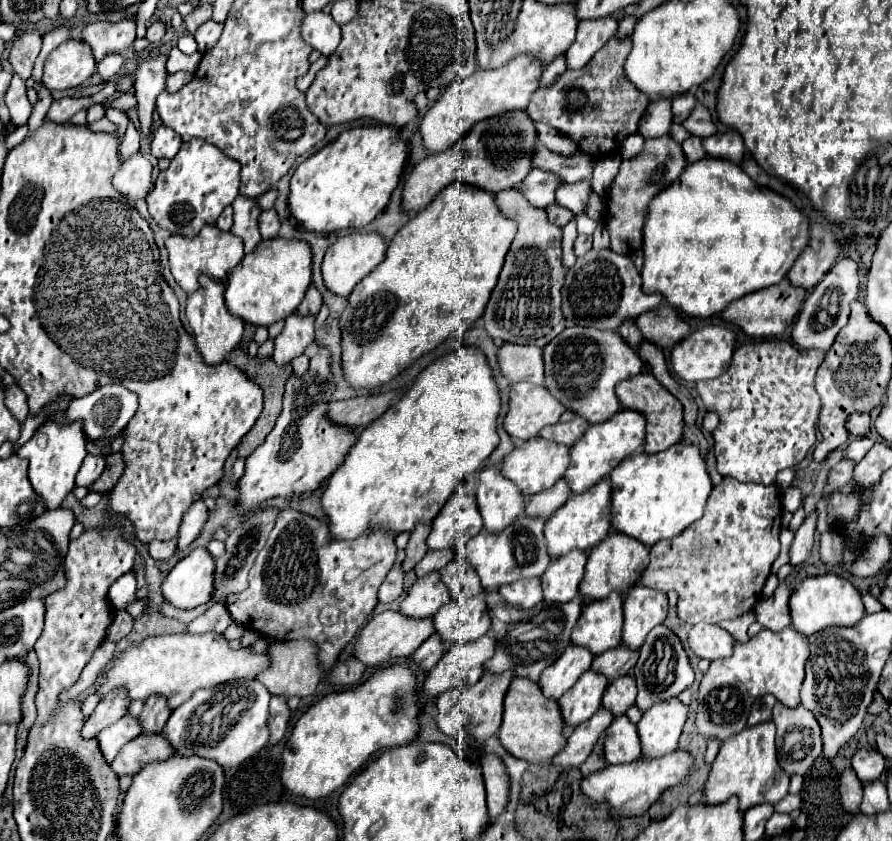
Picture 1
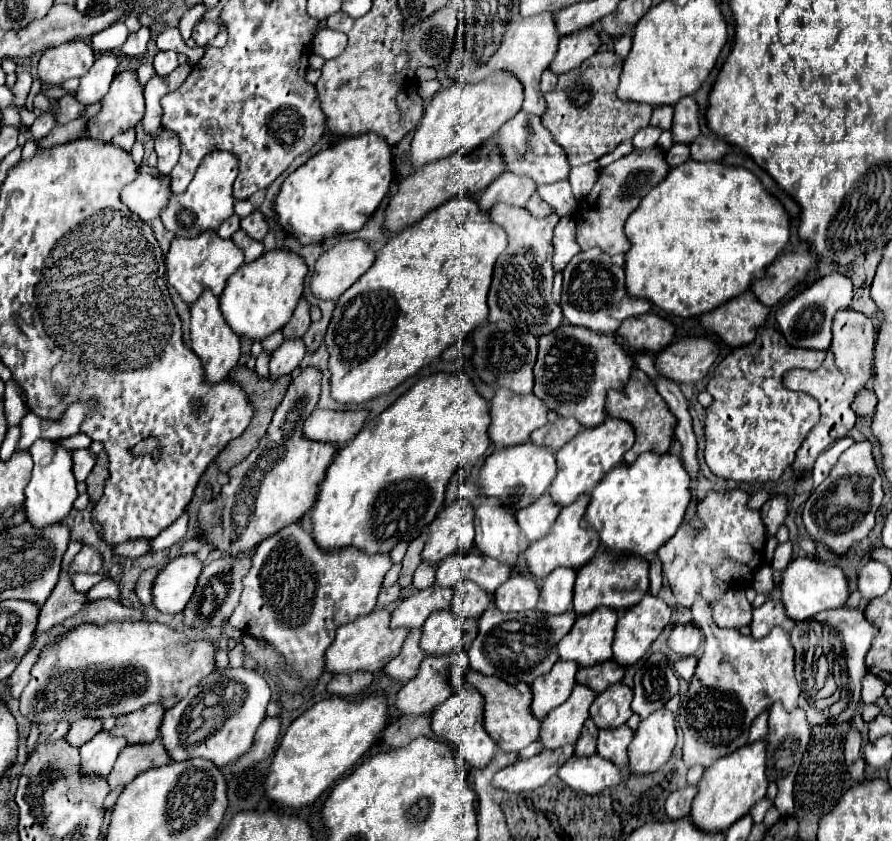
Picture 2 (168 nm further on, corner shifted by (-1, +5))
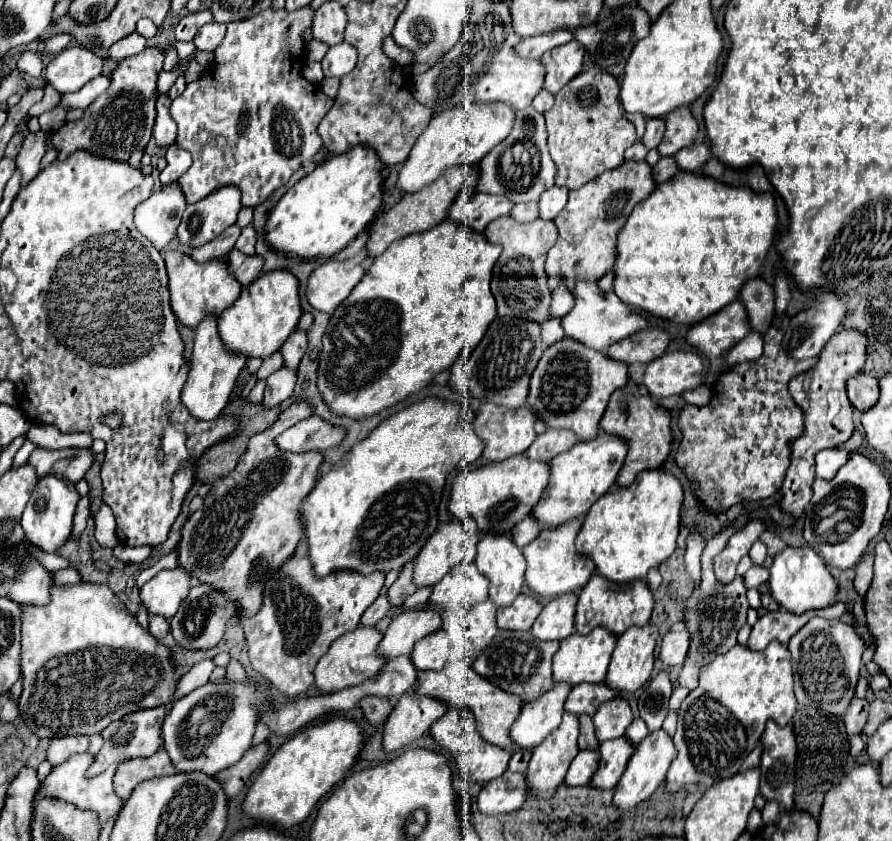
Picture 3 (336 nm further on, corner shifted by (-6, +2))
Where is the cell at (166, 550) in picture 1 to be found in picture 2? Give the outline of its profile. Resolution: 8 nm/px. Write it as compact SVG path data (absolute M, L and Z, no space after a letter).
M133 540L133 542L125 542L125 544L115 544L111 548L115 554L119 554L123 558L137 558L137 556L149 552L149 540Z

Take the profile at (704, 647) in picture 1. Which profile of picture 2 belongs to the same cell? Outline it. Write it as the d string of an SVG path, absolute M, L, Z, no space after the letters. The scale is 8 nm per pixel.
M677 624L669 638L667 638L667 646L671 652L675 652L677 656L687 656L687 654L695 654L701 648L701 630L693 624Z

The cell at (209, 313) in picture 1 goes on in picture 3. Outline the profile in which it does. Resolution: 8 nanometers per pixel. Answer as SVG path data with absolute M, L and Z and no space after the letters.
M216 315L204 317L204 321L196 327L196 339L194 339L194 353L190 359L190 375L186 381L186 387L182 389L182 403L188 407L190 415L202 421L216 419L222 409L228 403L228 397L234 389L234 383L238 379L240 369L244 367L246 357L242 353L230 353L226 349L224 341L218 337L218 319Z

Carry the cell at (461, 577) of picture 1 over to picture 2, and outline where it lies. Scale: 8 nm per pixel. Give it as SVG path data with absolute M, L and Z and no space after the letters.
M463 582L453 592L451 610L459 620L469 620L469 618L479 620L491 602L493 602L493 596L487 590L481 590L473 582Z

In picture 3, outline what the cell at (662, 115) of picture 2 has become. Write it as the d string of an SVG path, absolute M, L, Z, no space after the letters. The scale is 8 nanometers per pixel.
M648 119L646 121L646 133L642 137L642 143L648 149L652 149L652 147L656 147L662 141L664 133L666 133L666 121L664 119Z

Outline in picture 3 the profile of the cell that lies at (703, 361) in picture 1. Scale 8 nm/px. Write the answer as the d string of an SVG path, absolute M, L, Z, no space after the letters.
M670 351L646 367L642 385L652 397L670 397L700 387L704 381L704 363L696 353Z

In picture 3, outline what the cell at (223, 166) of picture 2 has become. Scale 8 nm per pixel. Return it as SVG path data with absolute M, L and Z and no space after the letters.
M236 185L216 189L210 197L186 207L176 235L182 245L200 247L218 237L226 227L234 225L240 209L242 205Z

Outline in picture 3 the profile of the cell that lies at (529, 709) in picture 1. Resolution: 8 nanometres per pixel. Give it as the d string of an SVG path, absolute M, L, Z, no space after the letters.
M446 663L442 671L420 671L416 689L420 695L436 697L448 705L468 709L476 717L476 729L478 733L492 745L500 745L504 749L510 749L514 741L510 741L510 725L518 719L518 711L522 709L522 701L514 697L512 693L506 693L504 689L498 689L484 677L480 677L470 665L466 663Z

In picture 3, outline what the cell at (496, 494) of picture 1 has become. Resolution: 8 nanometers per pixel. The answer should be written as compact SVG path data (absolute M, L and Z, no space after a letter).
M484 535L478 543L476 567L490 579L490 599L494 605L510 605L522 591L526 559L510 535Z

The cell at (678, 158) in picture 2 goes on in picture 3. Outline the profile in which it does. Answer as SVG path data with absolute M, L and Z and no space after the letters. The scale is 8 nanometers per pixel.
M660 157L660 161L654 165L654 179L656 179L656 183L664 183L676 171L678 171L678 165L674 163L674 157Z

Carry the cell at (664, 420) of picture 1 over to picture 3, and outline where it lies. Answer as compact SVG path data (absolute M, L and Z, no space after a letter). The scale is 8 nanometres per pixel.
M632 379L626 383L626 387L612 393L608 409L600 421L600 427L606 433L614 433L628 441L628 457L624 461L624 469L618 473L618 485L626 487L636 479L640 471L660 467L666 461L672 443L670 421L672 421L670 411L654 403L654 399L644 389L640 391L640 387Z

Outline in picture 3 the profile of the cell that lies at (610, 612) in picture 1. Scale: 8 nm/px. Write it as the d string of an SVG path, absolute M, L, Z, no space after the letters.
M592 629L588 635L570 635L566 641L562 641L560 649L554 655L554 681L566 681L570 685L578 685L578 683L600 683L606 679L606 671L610 665L610 655L616 647L616 639L614 633L610 633L608 629Z

